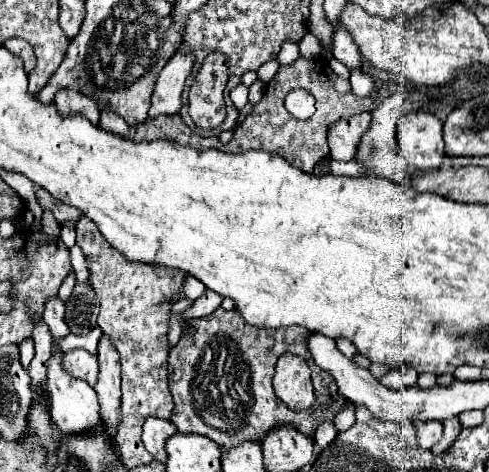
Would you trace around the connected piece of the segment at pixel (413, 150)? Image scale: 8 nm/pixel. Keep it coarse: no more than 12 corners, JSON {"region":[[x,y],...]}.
{"region":[[402,115],[398,153],[410,169],[438,169],[446,157],[442,121]]}

